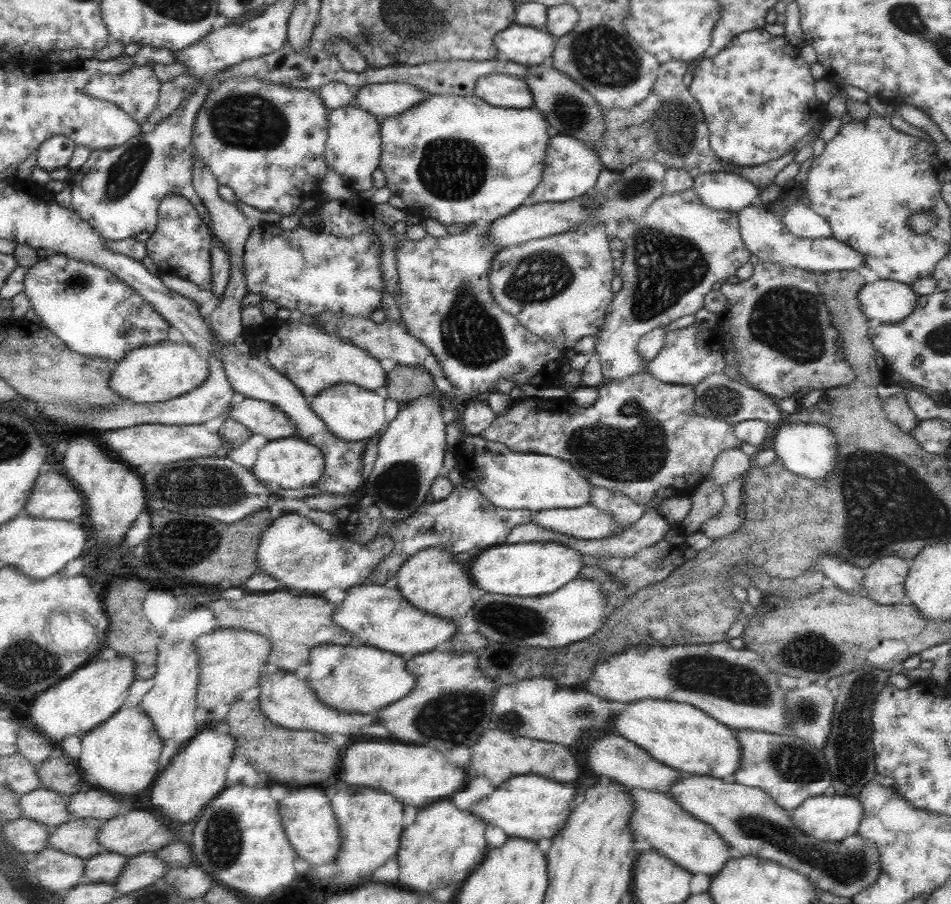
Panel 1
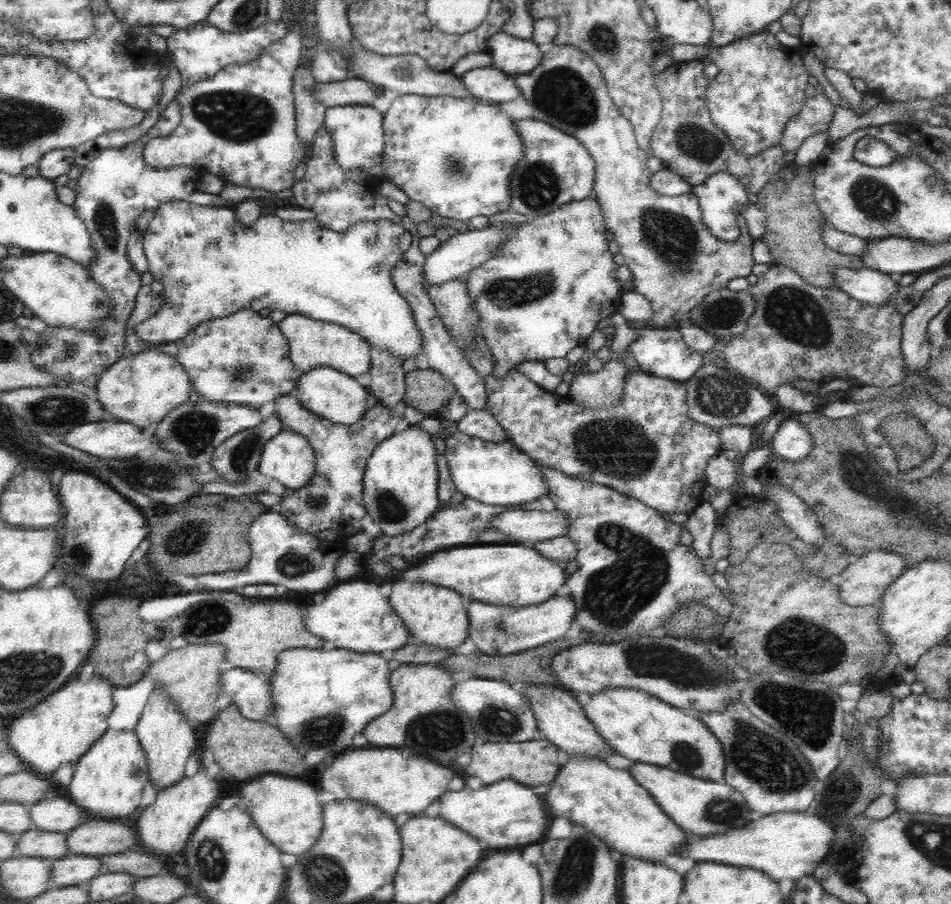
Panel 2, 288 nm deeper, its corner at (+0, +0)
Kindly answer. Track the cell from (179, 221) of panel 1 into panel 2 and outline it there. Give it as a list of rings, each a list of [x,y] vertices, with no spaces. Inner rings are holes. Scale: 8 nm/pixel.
[[[163,202],[159,208],[155,208],[155,216],[149,220],[145,232],[141,234],[141,240],[143,240],[143,254],[145,254],[145,260],[147,260],[147,274],[153,278],[153,282],[159,282],[163,286],[161,290],[161,300],[163,300],[163,308],[159,312],[155,312],[155,316],[149,316],[149,320],[143,320],[137,328],[135,328],[135,336],[141,338],[143,342],[149,342],[151,346],[159,348],[161,344],[171,344],[171,342],[177,342],[181,338],[185,338],[191,330],[195,330],[199,324],[203,322],[209,322],[209,320],[219,320],[219,318],[225,318],[225,316],[231,316],[239,310],[257,310],[257,308],[269,308],[271,312],[273,310],[279,310],[279,312],[285,312],[285,316],[289,314],[299,314],[299,316],[307,316],[309,320],[319,320],[319,322],[325,322],[325,324],[337,324],[341,328],[347,328],[349,332],[353,334],[359,334],[371,348],[377,348],[377,350],[387,350],[389,354],[393,354],[395,358],[399,358],[401,362],[411,358],[411,356],[417,356],[421,352],[421,336],[413,324],[413,318],[411,318],[411,308],[409,304],[401,298],[401,294],[397,294],[395,286],[393,286],[393,280],[391,280],[391,268],[397,260],[401,260],[403,252],[409,248],[411,244],[411,234],[401,228],[399,224],[393,224],[389,220],[377,220],[377,222],[359,222],[355,226],[351,226],[349,230],[345,232],[331,232],[331,230],[325,230],[317,224],[317,220],[303,220],[303,222],[283,222],[279,220],[277,216],[261,216],[257,222],[253,222],[251,226],[243,228],[239,222],[237,222],[237,216],[233,212],[233,208],[229,208],[227,204],[219,204],[217,208],[213,206],[191,206],[187,202]]]

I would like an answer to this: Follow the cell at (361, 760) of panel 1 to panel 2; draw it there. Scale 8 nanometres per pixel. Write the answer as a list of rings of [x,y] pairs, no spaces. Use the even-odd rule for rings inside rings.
[[[369,748],[369,750],[353,750],[353,752],[339,756],[327,770],[323,770],[321,780],[319,780],[319,788],[325,792],[331,792],[335,802],[357,800],[361,804],[367,804],[367,806],[381,810],[389,818],[395,818],[395,814],[401,814],[401,812],[405,812],[409,816],[419,816],[419,814],[423,814],[421,812],[423,808],[429,808],[431,802],[435,802],[437,798],[441,798],[447,792],[447,784],[453,776],[455,776],[455,770],[437,766],[433,762],[425,762],[417,756],[403,756],[401,752],[389,750],[389,748],[377,748],[377,750]]]

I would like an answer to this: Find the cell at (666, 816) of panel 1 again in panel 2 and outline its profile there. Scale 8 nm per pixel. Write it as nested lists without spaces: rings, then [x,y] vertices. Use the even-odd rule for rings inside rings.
[[[573,758],[559,768],[551,788],[543,794],[545,810],[551,818],[567,818],[571,824],[583,826],[589,834],[599,838],[613,854],[621,852],[629,858],[665,858],[677,854],[689,840],[687,834],[669,816],[657,808],[645,788],[629,776],[627,770],[609,768],[603,760]]]

